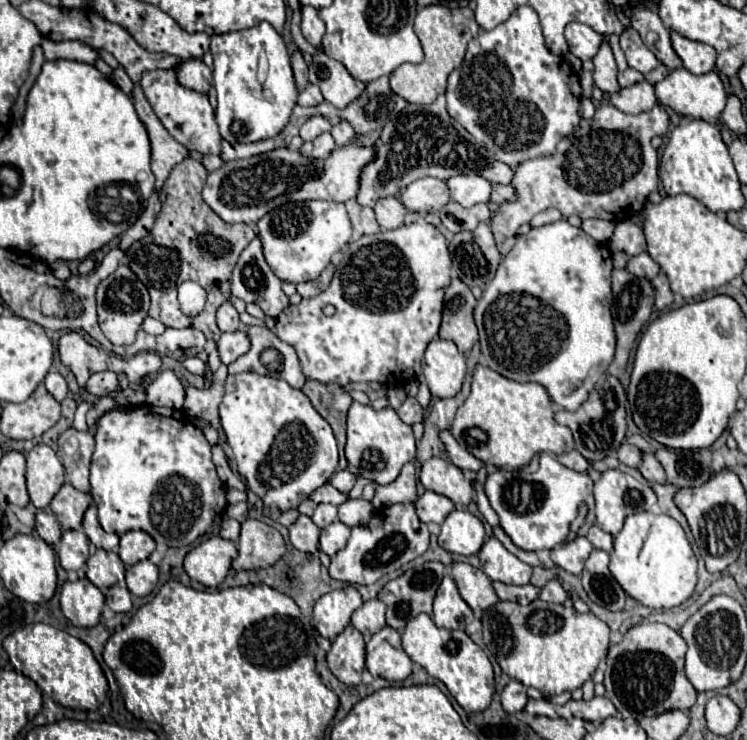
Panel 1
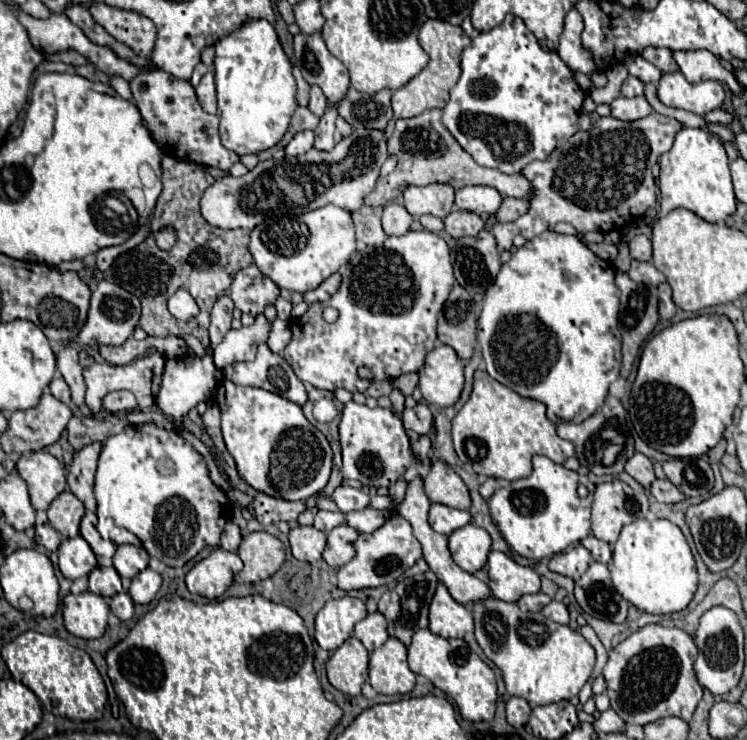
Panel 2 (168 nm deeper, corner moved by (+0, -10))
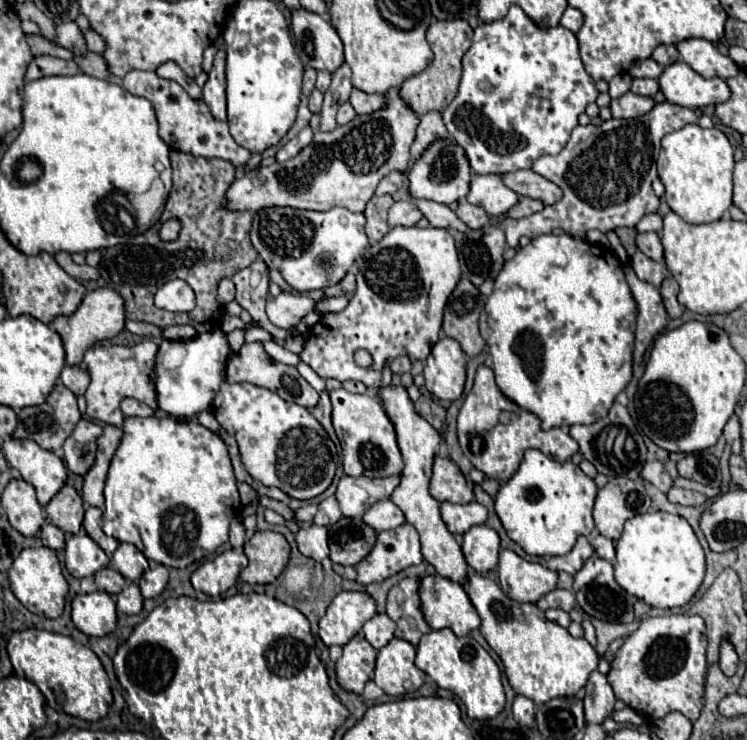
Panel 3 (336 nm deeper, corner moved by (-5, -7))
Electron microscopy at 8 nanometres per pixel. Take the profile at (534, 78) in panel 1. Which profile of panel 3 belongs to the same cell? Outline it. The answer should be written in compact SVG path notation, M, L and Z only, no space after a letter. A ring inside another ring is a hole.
M511 5L503 19L479 23L475 29L471 47L463 55L459 93L443 111L443 121L453 141L463 145L475 173L509 173L531 169L541 155L557 155L577 127L577 117L585 111L587 103L597 99L597 95L595 81L581 63L577 37L563 27L539 29L523 9Z

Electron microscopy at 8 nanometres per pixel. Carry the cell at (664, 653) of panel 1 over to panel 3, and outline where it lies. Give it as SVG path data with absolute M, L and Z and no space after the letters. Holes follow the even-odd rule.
M663 615L643 619L639 629L619 647L611 663L607 679L615 697L649 719L659 719L671 711L679 711L695 721L703 707L707 671L707 639L703 631L705 623L699 615Z

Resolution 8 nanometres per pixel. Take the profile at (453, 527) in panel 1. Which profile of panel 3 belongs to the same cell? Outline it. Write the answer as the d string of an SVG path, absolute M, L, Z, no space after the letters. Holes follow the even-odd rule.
M473 525L463 535L463 555L467 565L477 573L487 573L497 567L499 535L489 525Z

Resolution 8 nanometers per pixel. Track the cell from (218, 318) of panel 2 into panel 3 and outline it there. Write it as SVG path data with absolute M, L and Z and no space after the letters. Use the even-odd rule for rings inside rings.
M223 279L223 281L219 283L217 301L219 301L221 305L227 305L227 303L231 303L233 299L235 299L235 285L233 285L231 279Z

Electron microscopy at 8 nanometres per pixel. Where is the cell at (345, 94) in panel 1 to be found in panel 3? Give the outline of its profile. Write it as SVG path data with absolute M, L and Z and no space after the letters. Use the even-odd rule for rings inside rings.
M299 9L293 13L291 29L295 37L295 51L305 67L335 73L335 69L345 63L343 43L325 17Z

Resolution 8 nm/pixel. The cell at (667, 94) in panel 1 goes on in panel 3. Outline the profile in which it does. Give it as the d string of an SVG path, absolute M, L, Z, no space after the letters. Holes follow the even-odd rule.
M677 61L665 67L663 75L659 77L659 87L669 103L689 107L689 109L717 105L717 103L727 101L727 97L731 95L723 79L719 77L705 79L697 75L683 61Z

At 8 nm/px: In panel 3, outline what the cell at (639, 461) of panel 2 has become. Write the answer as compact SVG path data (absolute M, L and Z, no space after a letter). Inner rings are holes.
M649 459L645 465L643 465L643 471L641 471L641 477L649 483L653 483L659 491L667 493L669 487L671 487L671 477L669 473L663 469L663 463L657 461L657 459Z

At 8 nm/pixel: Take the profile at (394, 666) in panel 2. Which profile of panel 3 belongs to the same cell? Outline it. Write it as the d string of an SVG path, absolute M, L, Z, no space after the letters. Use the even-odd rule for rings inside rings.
M391 639L379 653L373 681L387 695L405 695L423 685L425 673L415 667L415 647L403 639Z

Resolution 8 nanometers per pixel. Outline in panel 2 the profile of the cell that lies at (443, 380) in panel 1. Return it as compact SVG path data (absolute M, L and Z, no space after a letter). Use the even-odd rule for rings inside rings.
M440 344L428 352L418 384L424 400L434 406L454 406L464 386L462 368L464 362L446 344Z

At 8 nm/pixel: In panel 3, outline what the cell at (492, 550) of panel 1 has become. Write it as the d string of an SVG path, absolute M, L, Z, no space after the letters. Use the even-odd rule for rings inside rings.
M503 549L499 553L499 585L507 597L521 603L535 603L545 593L553 591L557 585L557 573L539 565L521 559L515 551Z

